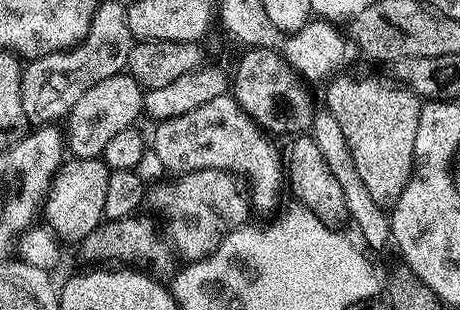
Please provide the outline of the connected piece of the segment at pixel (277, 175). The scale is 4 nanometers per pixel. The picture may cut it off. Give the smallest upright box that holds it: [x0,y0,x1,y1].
[152,96,283,198]

